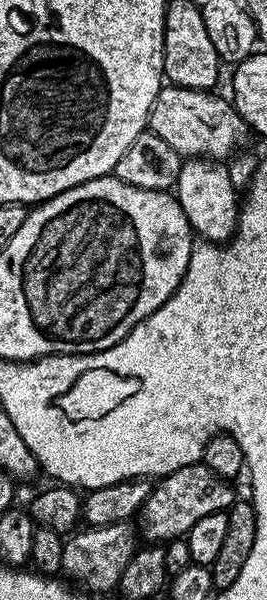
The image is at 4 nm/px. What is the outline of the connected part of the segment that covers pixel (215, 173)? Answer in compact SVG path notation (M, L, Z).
M215 159L184 160L179 178L173 190L174 196L185 211L185 219L200 238L211 243L226 243L231 240L239 219L240 198L231 182L231 170Z

